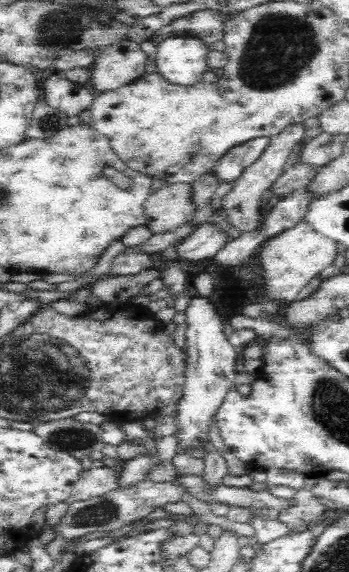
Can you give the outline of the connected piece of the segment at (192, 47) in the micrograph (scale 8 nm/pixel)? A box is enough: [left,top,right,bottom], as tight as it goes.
[156,32,210,86]

